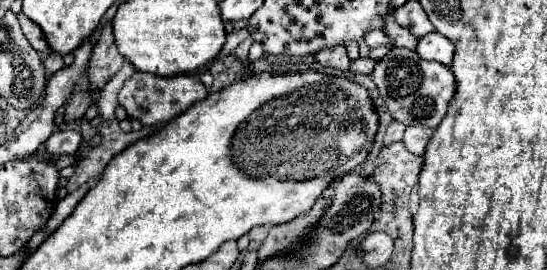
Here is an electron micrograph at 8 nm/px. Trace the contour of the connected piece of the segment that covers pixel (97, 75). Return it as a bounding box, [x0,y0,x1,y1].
[89,22,125,92]

